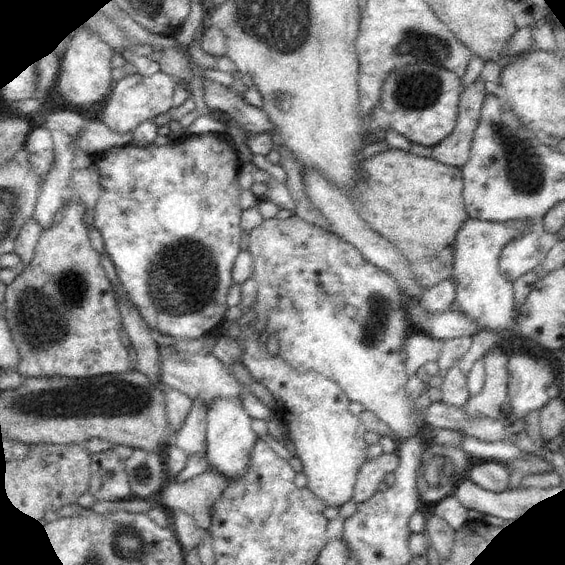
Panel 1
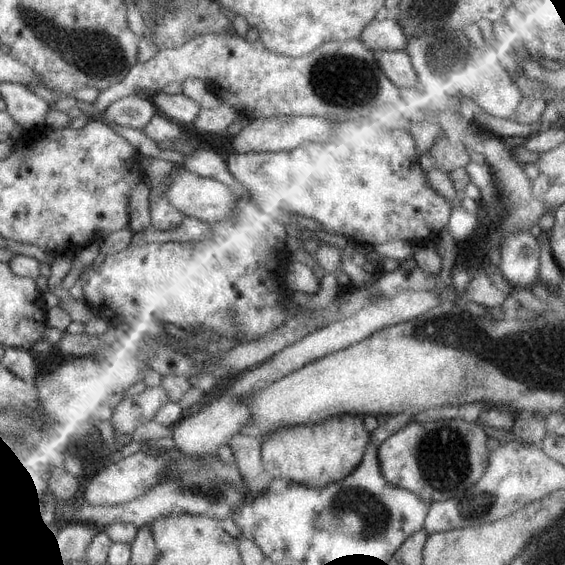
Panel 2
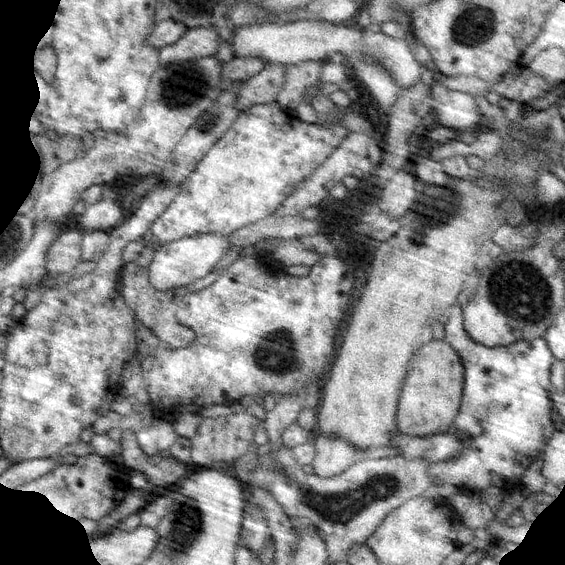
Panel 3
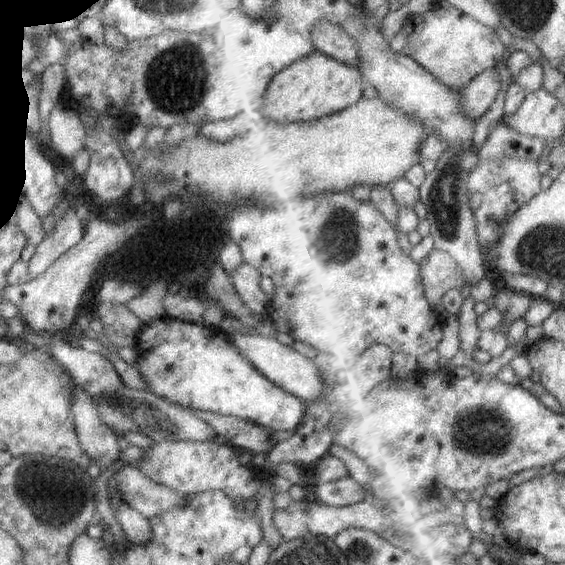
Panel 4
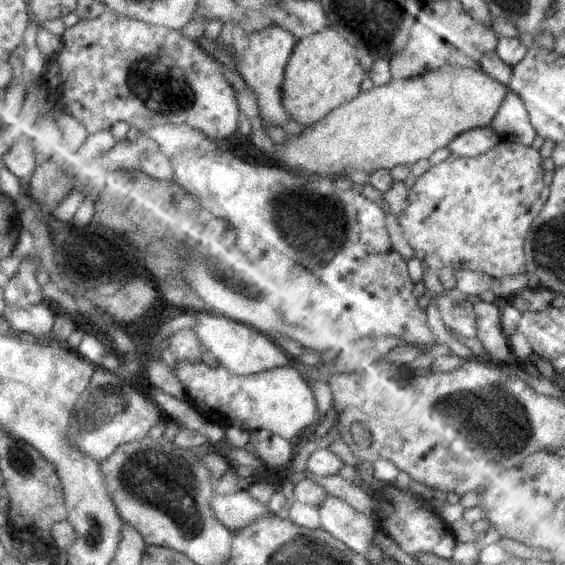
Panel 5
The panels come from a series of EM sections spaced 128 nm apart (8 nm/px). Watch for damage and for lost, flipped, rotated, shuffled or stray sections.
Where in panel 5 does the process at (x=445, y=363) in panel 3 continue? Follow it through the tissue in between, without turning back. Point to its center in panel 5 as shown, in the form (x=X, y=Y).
(x=326, y=71)

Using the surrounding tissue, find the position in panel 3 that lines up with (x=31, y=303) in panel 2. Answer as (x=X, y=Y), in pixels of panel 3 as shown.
(x=119, y=468)

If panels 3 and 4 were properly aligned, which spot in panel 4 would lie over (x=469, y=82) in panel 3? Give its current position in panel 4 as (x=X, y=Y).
(x=21, y=213)

